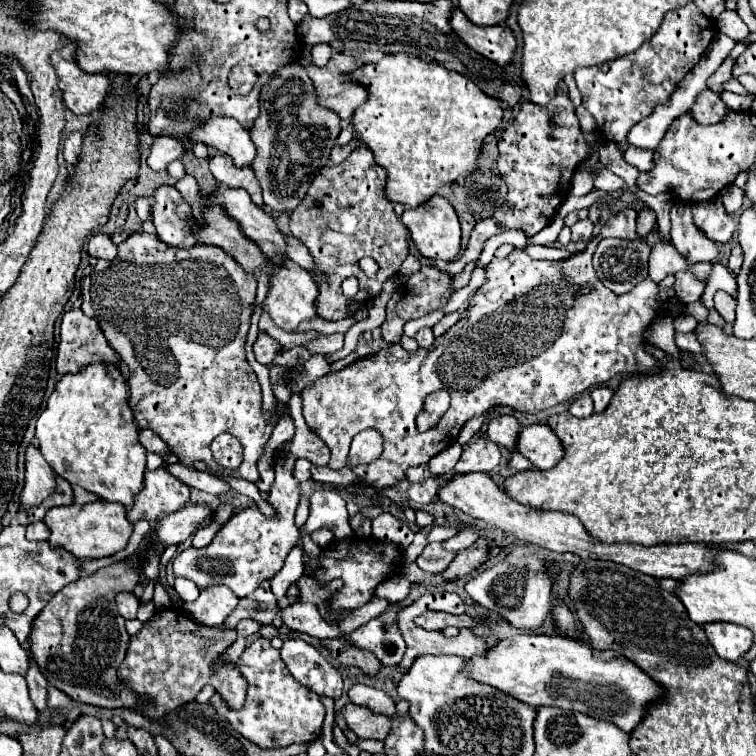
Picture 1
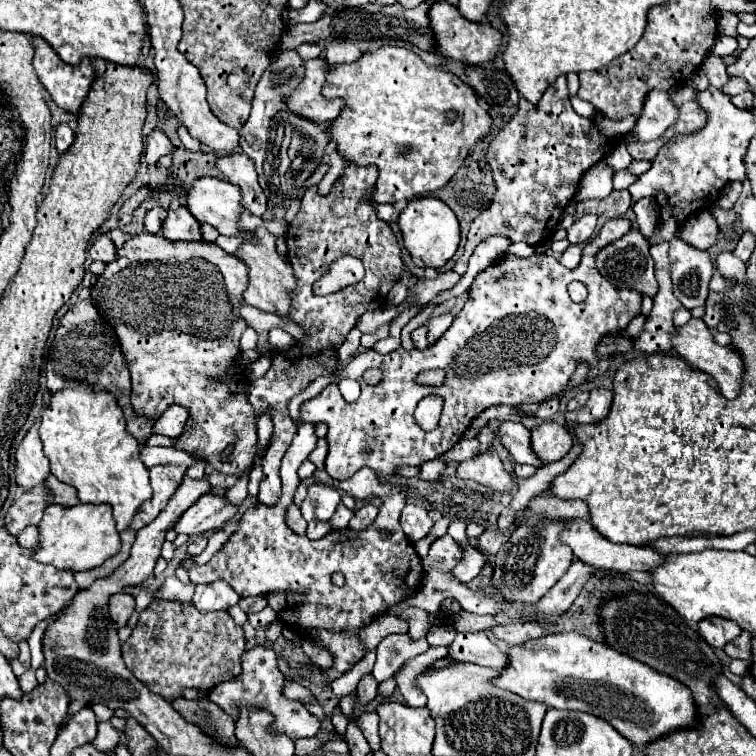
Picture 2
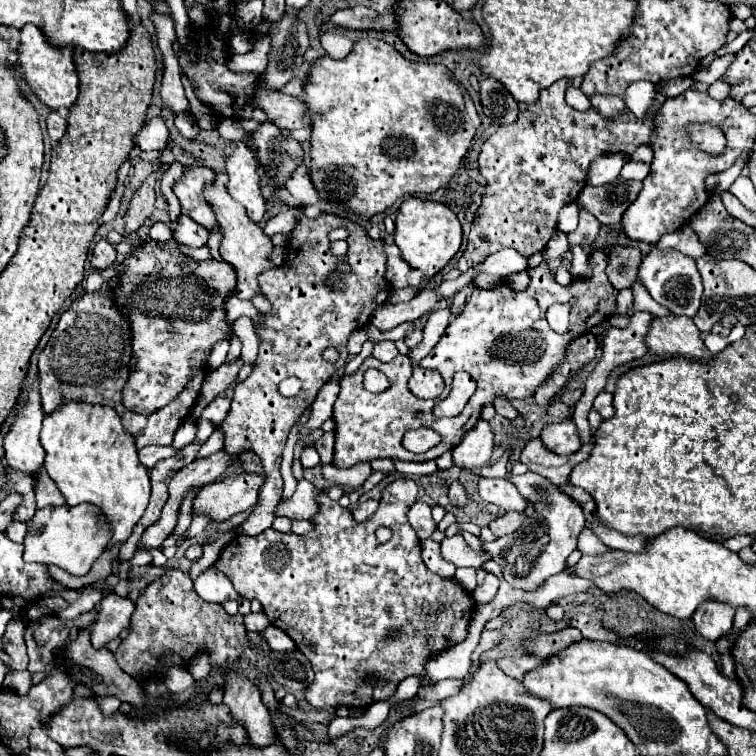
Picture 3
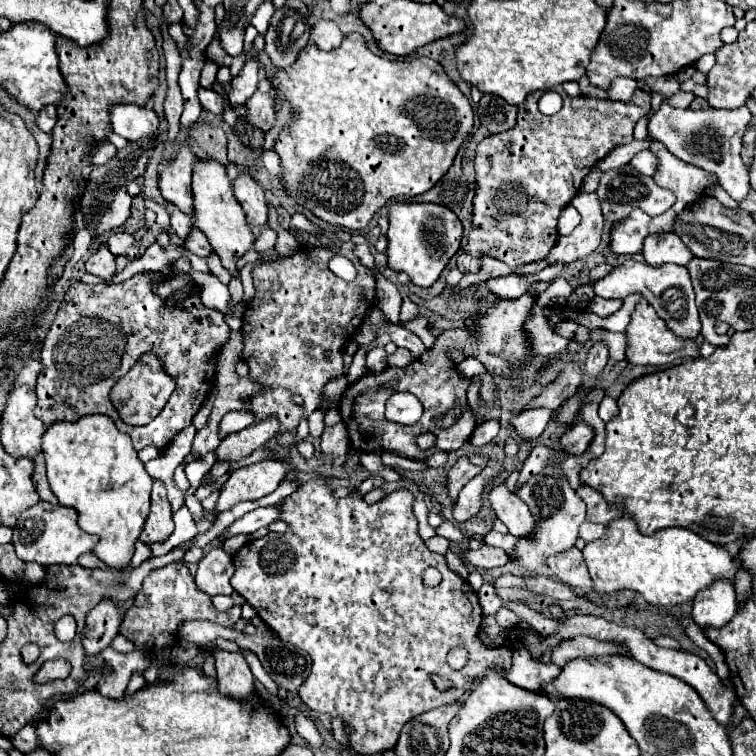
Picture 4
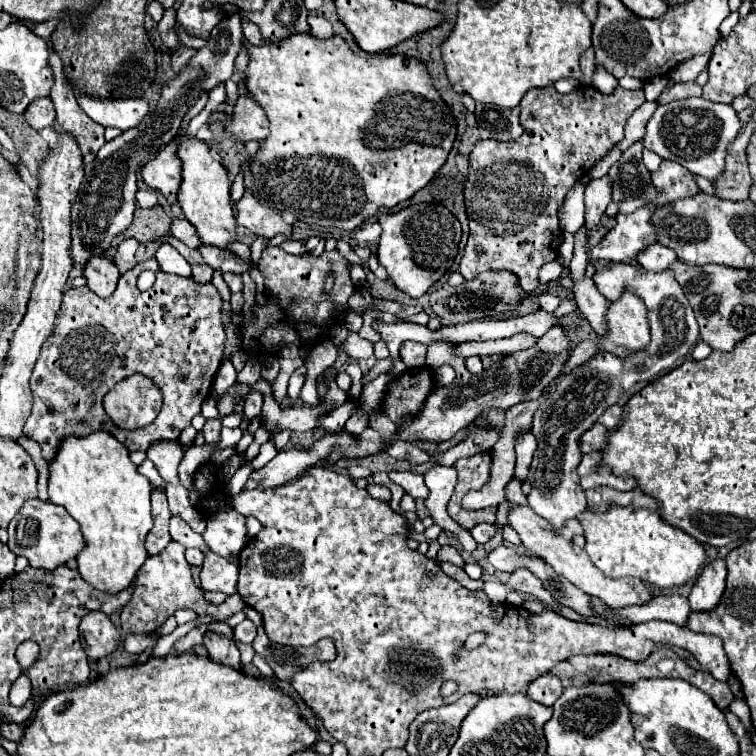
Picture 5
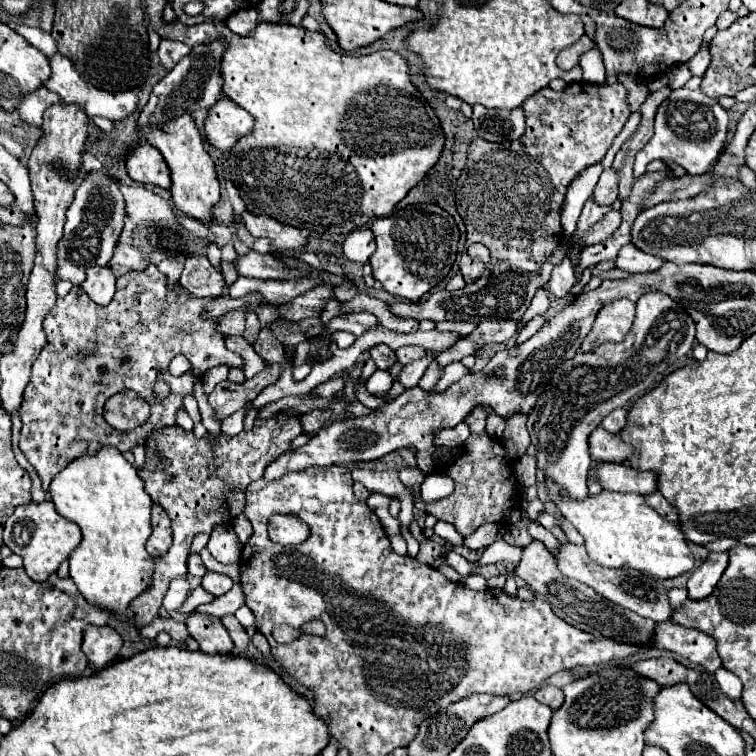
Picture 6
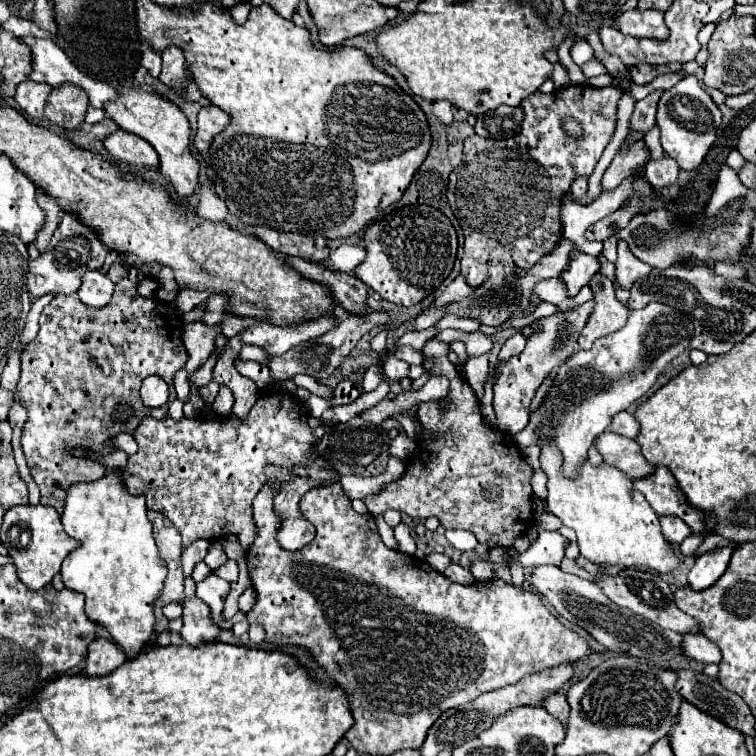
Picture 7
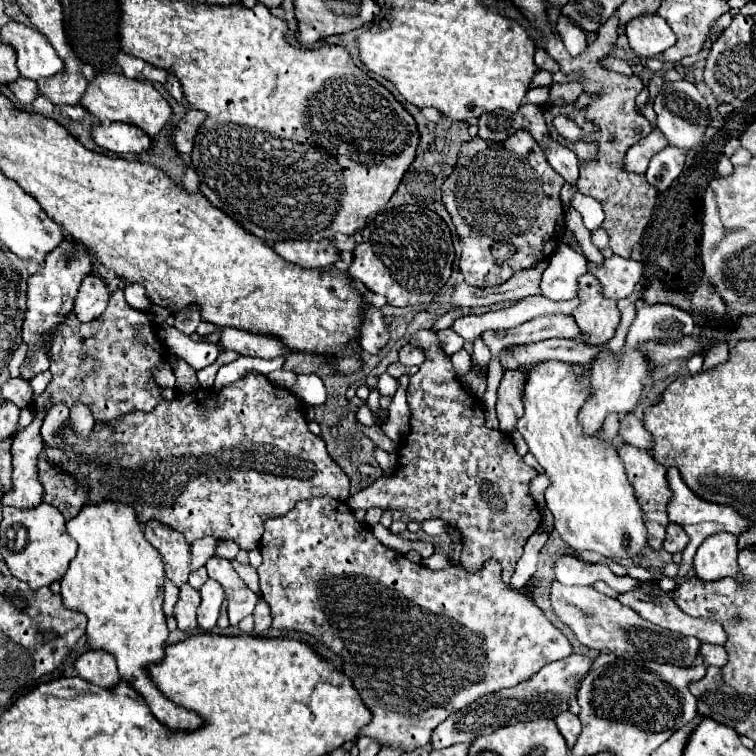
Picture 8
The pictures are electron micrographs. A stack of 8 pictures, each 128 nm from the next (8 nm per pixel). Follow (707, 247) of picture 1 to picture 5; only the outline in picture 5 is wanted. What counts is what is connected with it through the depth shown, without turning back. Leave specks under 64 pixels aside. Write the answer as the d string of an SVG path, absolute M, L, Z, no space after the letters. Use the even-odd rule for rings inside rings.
M614 264L610 268L596 270L592 278L598 286L598 292L610 302L619 299L624 292L632 292L644 300L652 328L652 342L646 350L640 350L638 354L632 354L626 360L620 360L608 352L594 356L594 360L572 370L558 384L556 392L552 392L550 398L536 410L532 432L538 438L540 462L534 470L528 506L538 516L548 520L554 534L560 534L562 526L568 520L576 518L580 512L586 510L586 496L580 488L576 474L576 466L582 458L578 450L578 438L582 436L582 432L586 432L606 408L618 402L620 384L624 394L634 382L652 382L662 370L670 368L678 358L686 356L686 352L698 340L698 322L694 318L694 310L688 304L688 298L680 284L676 284L676 278L672 278L672 272L648 272L632 264Z

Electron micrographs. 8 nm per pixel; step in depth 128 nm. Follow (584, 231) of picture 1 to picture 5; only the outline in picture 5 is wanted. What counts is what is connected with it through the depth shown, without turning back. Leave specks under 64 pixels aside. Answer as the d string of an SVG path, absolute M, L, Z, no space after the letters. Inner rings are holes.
M606 176L600 180L592 180L586 186L584 204L586 204L586 232L588 234L596 230L596 226L600 226L600 220L610 200L612 200L612 190L610 190L610 182ZM556 258L540 268L540 284L546 284L550 280L558 280L560 274L562 274L562 262L560 262L560 258Z

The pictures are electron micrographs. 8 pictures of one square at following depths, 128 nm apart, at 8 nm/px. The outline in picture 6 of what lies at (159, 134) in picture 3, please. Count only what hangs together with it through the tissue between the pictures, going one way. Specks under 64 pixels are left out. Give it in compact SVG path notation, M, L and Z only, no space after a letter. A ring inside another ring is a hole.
M56 54L50 62L52 66L52 74L50 74L50 80L44 84L46 88L50 88L52 92L60 94L60 98L66 102L66 104L76 104L80 106L88 118L96 118L96 116L102 116L102 118L108 118L112 122L120 122L124 118L128 118L130 114L134 114L138 110L138 96L134 92L106 92L106 90L98 90L90 84L86 84L80 74L76 72L74 64L64 58L62 54Z

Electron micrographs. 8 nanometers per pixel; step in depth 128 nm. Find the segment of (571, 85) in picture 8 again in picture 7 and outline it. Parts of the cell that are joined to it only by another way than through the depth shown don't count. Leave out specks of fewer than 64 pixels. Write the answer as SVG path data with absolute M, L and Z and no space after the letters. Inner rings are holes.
M556 62L556 64L554 64L552 80L554 80L556 88L566 88L566 86L570 86L570 80L568 80L568 74L566 74L566 68L562 66L562 62Z

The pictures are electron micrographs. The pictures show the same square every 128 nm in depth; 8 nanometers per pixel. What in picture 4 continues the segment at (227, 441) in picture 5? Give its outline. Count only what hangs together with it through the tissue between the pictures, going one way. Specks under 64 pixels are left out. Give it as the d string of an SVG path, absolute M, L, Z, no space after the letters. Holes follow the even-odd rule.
M214 451L208 452L206 456L197 461L188 463L185 467L185 474L190 482L190 489L185 492L185 497L194 494L200 487L201 480L204 475L209 472L216 461L216 454Z

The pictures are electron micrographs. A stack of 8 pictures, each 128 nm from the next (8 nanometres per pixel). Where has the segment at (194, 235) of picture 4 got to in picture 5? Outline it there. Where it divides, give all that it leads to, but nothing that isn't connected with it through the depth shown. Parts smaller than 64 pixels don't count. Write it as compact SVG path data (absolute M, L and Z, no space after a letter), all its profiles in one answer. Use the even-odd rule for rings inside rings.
M202 244L198 248L198 252L202 254L202 258L206 260L208 266L218 268L222 272L234 272L234 274L242 274L246 270L250 270L250 262L244 262L240 256L228 252L228 250L220 250L220 248L212 248Z

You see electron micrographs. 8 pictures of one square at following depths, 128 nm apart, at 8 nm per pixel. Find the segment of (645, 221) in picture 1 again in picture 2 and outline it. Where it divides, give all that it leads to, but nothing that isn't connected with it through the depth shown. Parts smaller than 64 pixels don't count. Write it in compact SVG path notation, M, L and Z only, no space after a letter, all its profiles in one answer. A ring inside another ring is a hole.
M630 230L626 236L618 238L616 242L604 246L598 256L596 256L596 268L598 272L616 288L630 288L630 290L638 290L650 298L656 296L658 292L658 282L654 278L654 262L652 256L648 254L648 240L640 234L640 230Z

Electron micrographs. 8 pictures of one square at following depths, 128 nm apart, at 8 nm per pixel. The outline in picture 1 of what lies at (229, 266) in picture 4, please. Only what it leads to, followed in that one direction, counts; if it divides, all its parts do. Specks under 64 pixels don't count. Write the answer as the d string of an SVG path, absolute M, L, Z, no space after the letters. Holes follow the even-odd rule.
M288 262L284 264L276 276L272 278L272 288L262 304L262 308L272 316L272 320L276 322L276 326L280 326L282 330L286 332L296 332L298 326L304 322L304 320L312 320L312 318L318 318L316 314L316 304L318 304L318 284L314 280L314 276L300 268L298 264L294 262Z

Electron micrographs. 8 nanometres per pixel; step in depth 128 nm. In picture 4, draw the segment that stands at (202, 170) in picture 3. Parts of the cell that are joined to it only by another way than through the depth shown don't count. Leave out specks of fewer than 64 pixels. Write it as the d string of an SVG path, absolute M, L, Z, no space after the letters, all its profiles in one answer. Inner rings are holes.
M182 148L178 152L178 156L160 174L158 186L168 202L192 216L192 168L198 158L188 150L190 148Z

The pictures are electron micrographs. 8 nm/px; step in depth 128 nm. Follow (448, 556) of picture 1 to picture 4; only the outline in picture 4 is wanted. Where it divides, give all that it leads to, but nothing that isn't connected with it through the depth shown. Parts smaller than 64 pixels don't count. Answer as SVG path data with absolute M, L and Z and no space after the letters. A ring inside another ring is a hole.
M450 542L450 550L468 566L480 568L480 570L488 570L488 568L498 568L504 566L508 562L508 554L502 548L494 548L494 546L482 546L480 550L470 550L470 548L462 548L456 542Z

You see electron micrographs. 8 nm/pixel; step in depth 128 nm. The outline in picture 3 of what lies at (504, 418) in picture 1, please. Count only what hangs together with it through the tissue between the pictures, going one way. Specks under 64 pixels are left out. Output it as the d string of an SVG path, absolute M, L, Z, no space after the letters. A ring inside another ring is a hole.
M590 410L588 414L588 420L590 420L590 425L593 431L593 435L589 444L582 447L580 452L576 454L570 454L570 456L558 456L550 450L546 450L542 446L542 442L538 438L526 442L522 454L520 454L520 462L526 464L532 472L548 478L552 484L560 486L560 484L566 484L568 482L568 476L572 472L572 468L576 464L580 464L582 460L586 460L590 456L590 448L594 447L594 436L602 418L598 416L598 412Z

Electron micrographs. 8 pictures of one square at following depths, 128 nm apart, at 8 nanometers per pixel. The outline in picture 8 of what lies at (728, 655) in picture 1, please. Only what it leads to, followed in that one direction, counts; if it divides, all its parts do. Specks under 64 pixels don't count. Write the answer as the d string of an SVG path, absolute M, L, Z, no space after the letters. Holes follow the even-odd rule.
M718 532L702 542L694 556L694 572L704 582L738 574L738 540L730 532Z

